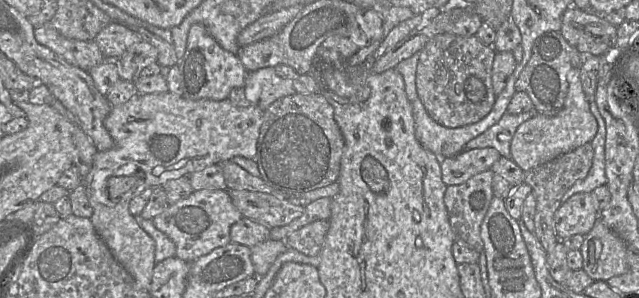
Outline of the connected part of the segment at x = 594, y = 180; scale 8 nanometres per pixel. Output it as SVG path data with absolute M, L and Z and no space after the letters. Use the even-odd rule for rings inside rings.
M594 103L590 104L590 111L595 117L598 129L595 137L591 141L594 151L593 163L590 171L584 179L577 181L564 194L561 201L565 203L571 196L576 193L589 192L599 186L606 185L607 178L605 173L605 142L606 142L606 125L601 115L598 115Z

